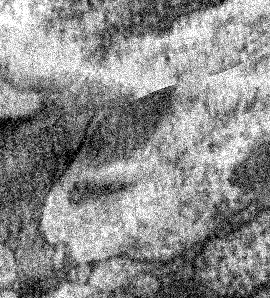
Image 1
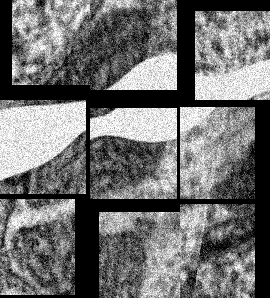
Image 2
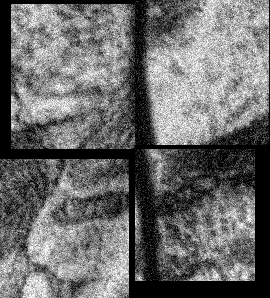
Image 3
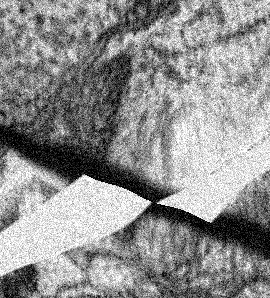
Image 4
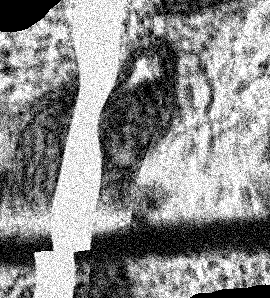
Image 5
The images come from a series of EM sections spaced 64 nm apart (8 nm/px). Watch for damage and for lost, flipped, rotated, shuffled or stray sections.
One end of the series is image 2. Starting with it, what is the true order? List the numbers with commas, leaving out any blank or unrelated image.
2, 5, 4, 3, 1

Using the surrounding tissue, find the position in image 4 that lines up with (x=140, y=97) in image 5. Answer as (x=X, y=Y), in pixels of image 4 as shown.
(x=97, y=75)

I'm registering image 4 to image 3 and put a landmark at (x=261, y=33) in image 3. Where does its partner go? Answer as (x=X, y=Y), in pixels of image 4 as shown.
(x=256, y=49)

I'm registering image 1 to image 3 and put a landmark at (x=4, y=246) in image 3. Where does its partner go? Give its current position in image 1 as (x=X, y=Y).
(x=23, y=223)

